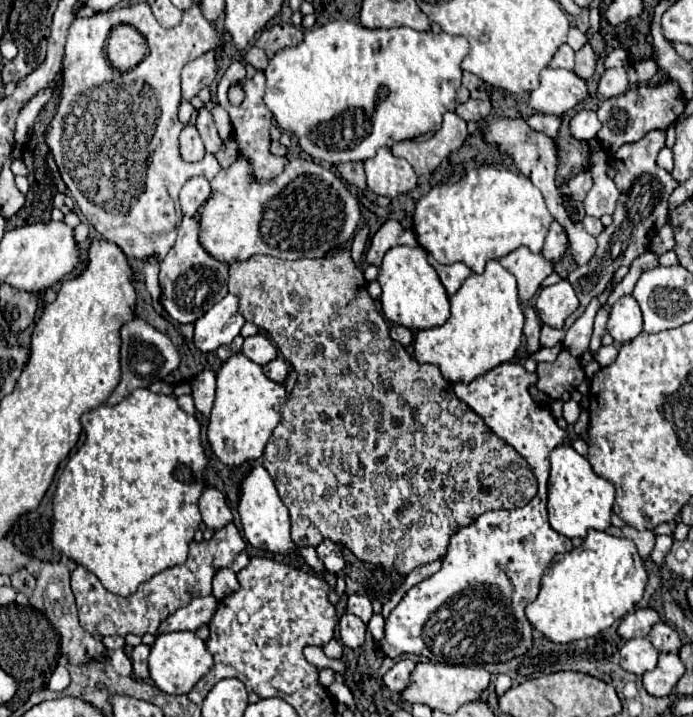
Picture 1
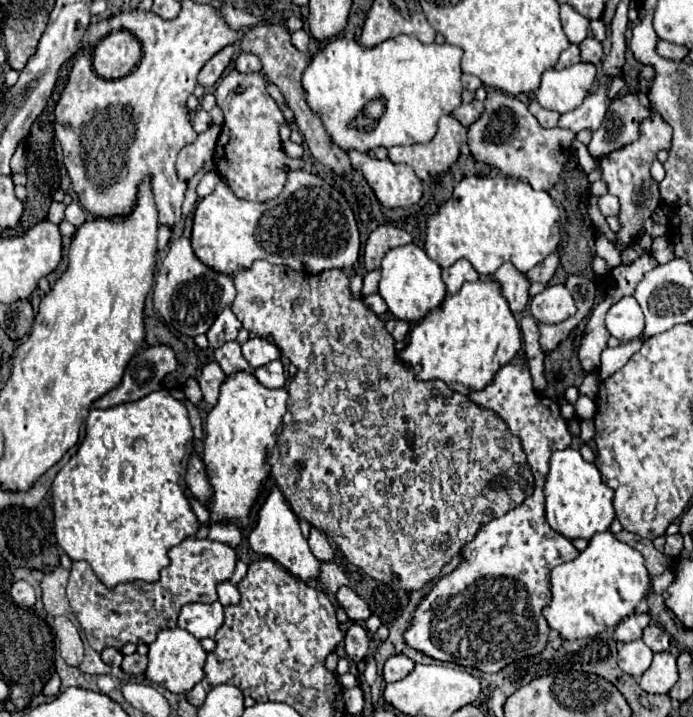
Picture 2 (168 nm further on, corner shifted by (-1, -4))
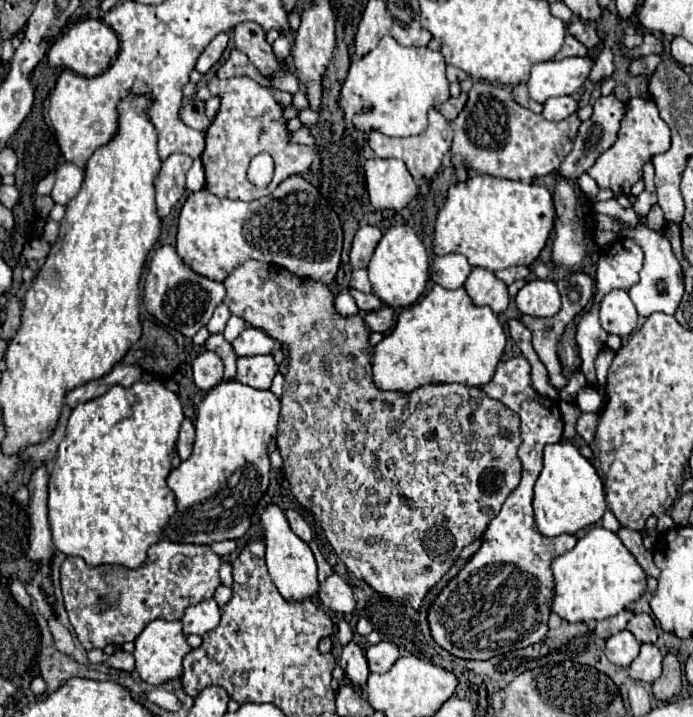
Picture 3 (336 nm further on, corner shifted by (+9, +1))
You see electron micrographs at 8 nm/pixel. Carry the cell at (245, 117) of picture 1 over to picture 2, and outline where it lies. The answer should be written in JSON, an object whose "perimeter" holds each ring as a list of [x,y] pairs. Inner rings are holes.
{"perimeter":[[[232,69],[214,91],[216,105],[224,111],[222,133],[216,143],[214,163],[218,173],[226,179],[236,197],[248,201],[274,199],[288,177],[288,171],[302,169],[302,159],[290,159],[282,151],[278,129],[284,123],[284,115],[278,103],[268,95],[260,73],[240,73]],[[244,85],[244,93],[236,95],[234,87]]]}

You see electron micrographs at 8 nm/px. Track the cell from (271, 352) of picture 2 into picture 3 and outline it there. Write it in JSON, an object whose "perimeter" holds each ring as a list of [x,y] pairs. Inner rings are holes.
{"perimeter":[[[248,326],[234,342],[234,352],[238,356],[262,356],[262,354],[272,354],[274,340],[260,328]]]}

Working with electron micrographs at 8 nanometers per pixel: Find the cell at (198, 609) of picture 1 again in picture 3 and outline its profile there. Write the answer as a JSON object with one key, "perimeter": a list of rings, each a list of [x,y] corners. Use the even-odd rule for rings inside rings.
{"perimeter":[[[210,598],[210,600],[202,600],[194,606],[190,606],[186,610],[186,614],[182,616],[182,626],[184,626],[184,634],[206,634],[210,630],[214,630],[220,622],[220,608],[218,604]]]}

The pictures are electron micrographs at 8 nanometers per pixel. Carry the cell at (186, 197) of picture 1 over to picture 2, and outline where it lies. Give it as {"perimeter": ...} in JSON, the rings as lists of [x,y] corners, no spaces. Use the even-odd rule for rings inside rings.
{"perimeter":[[[206,173],[206,175],[200,179],[198,187],[196,187],[196,195],[198,195],[198,199],[204,199],[206,195],[210,195],[210,193],[214,191],[218,179],[220,179],[220,177],[218,177],[216,173]]]}

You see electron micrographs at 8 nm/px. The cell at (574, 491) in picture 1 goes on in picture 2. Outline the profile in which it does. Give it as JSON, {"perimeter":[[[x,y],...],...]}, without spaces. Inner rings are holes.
{"perimeter":[[[568,447],[554,451],[550,459],[550,473],[544,485],[546,495],[546,519],[548,525],[568,539],[590,539],[598,531],[608,531],[616,517],[614,491],[602,483],[596,465],[582,459],[580,451]]]}

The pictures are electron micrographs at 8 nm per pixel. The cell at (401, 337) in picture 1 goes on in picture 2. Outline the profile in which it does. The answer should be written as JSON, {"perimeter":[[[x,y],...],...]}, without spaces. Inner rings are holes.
{"perimeter":[[[394,321],[394,327],[392,327],[390,335],[394,337],[394,341],[404,341],[408,331],[410,331],[410,325],[406,321]]]}

